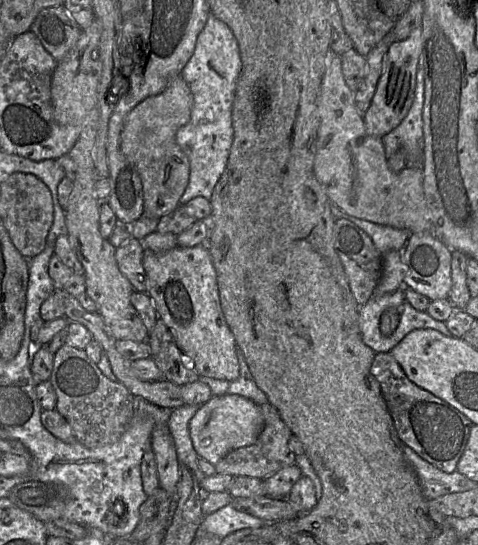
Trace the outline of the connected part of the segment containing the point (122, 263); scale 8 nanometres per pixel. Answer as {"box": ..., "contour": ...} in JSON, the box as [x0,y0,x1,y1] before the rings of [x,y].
{"box":[116,236,147,292],"contour":[[[132,236],[116,248],[116,262],[121,273],[131,282],[135,291],[147,292],[147,274],[143,266],[144,246]]]}

